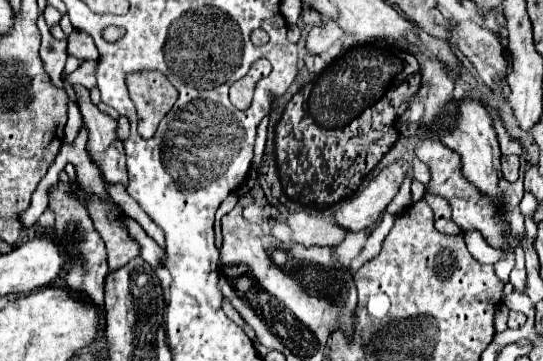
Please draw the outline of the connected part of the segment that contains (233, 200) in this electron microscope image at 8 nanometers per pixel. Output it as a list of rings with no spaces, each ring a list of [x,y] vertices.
[[[228,195],[224,201],[222,201],[222,205],[218,207],[218,211],[216,211],[216,245],[220,247],[220,241],[222,241],[222,237],[220,237],[220,219],[222,219],[222,215],[226,215],[230,209],[234,209],[238,205],[238,195]]]

